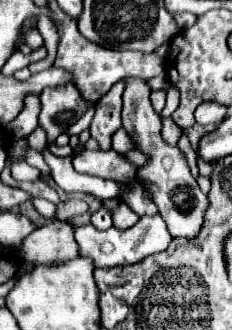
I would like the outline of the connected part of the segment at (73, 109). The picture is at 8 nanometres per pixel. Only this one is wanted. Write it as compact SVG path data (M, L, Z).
M75 86L65 88L45 88L41 92L41 114L39 124L47 132L47 140L53 142L67 126L75 124L89 108L95 104L87 104L87 100L77 92Z

